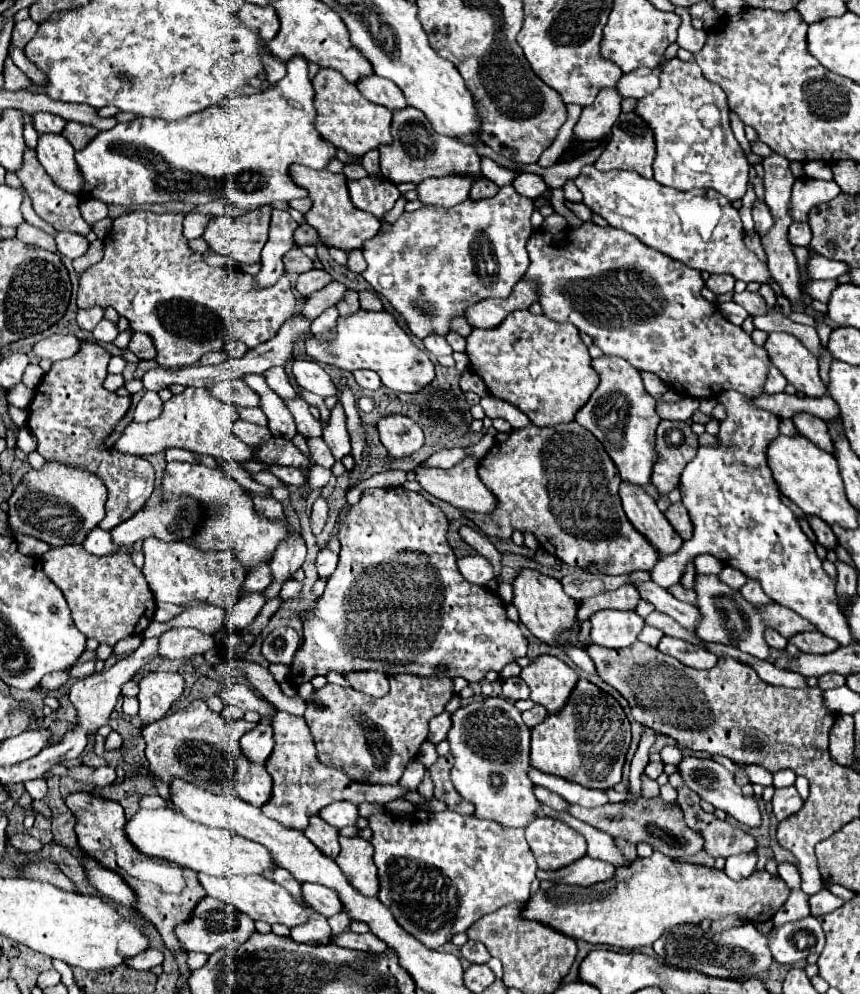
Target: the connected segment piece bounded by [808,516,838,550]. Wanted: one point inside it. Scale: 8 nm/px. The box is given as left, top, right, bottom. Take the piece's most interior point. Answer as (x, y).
(824, 535)

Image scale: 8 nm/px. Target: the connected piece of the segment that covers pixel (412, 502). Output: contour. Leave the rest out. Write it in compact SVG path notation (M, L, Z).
M366 488L360 496L360 502L350 506L346 518L340 524L340 560L338 560L338 568L334 570L334 574L328 578L326 582L326 590L324 594L314 602L314 608L310 612L302 612L302 628L304 628L304 642L300 646L300 650L294 656L294 670L290 670L290 676L302 680L302 682L310 682L314 676L326 676L330 672L338 672L338 674L348 674L350 670L374 670L374 672L382 672L386 676L394 676L394 674L416 674L416 676L424 676L430 678L434 676L434 670L438 670L440 666L446 670L446 674L450 678L462 676L464 680L472 682L482 682L484 676L490 670L500 672L506 664L514 662L516 658L526 656L526 648L528 642L520 630L518 624L514 624L512 620L508 620L506 616L506 606L504 600L492 592L484 592L482 586L470 584L468 580L464 580L464 576L460 574L458 566L456 566L456 556L452 552L452 548L448 546L446 540L446 530L448 530L448 520L442 514L442 510L438 510L436 506L428 504L428 500L422 494L410 492L406 488Z

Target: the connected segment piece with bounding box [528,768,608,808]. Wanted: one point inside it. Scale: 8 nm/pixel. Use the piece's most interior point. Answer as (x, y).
(573, 794)

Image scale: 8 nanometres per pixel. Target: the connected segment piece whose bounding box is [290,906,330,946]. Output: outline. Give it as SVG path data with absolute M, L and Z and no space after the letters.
M306 906L306 910L310 912L310 922L292 928L290 938L294 942L302 942L302 944L328 944L330 942L330 926L328 920L322 914L316 914L312 908Z

